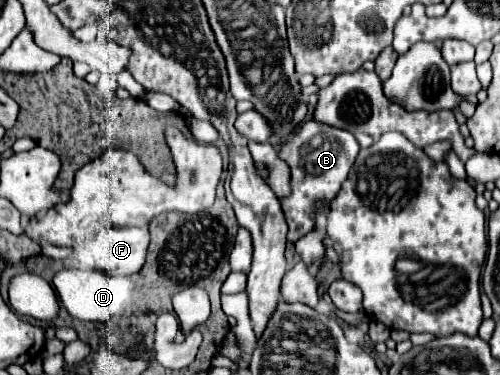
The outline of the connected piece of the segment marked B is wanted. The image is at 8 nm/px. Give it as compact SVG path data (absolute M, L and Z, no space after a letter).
M303 121L303 125L275 149L279 159L285 161L291 171L291 195L279 201L289 225L287 241L297 241L315 229L315 217L319 211L317 201L325 201L325 205L329 205L339 193L359 153L359 143L351 133L345 133L341 129L317 125L317 121Z

